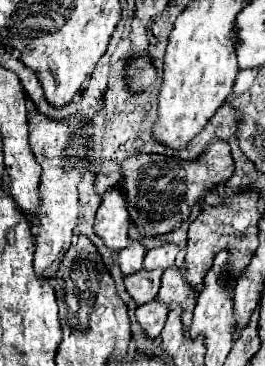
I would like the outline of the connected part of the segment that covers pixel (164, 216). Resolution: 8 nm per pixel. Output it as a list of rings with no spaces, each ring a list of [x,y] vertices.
[[[214,138],[204,154],[196,160],[182,160],[164,154],[134,154],[122,162],[122,190],[128,200],[128,210],[132,222],[146,234],[166,234],[176,230],[190,214],[194,202],[198,202],[210,188],[214,188],[222,178],[230,178],[234,170],[230,144],[222,138]]]

